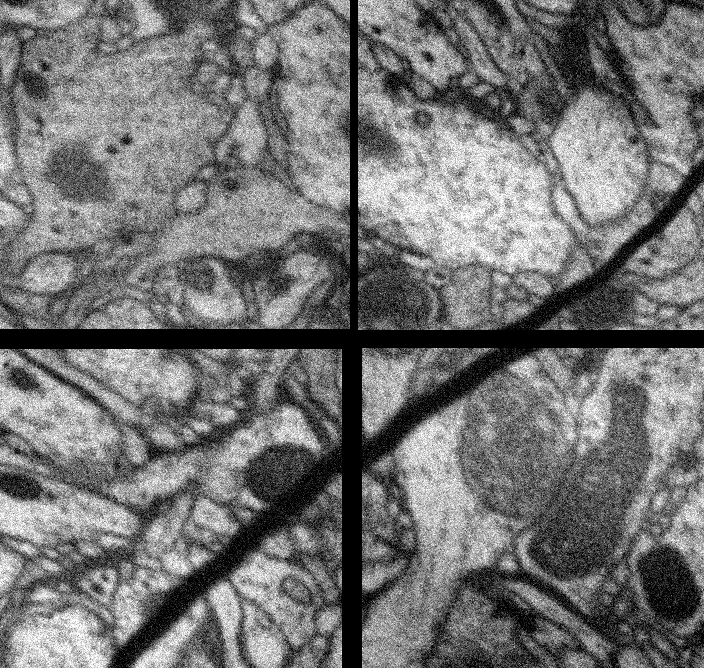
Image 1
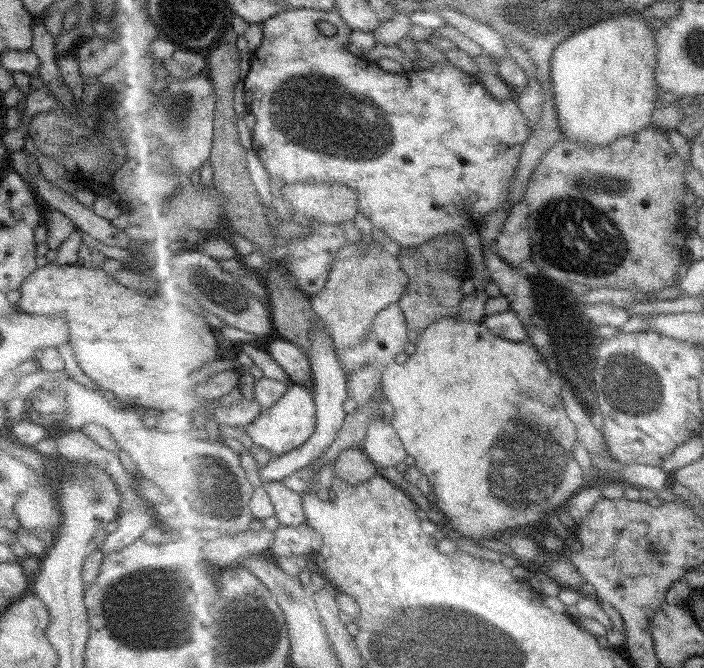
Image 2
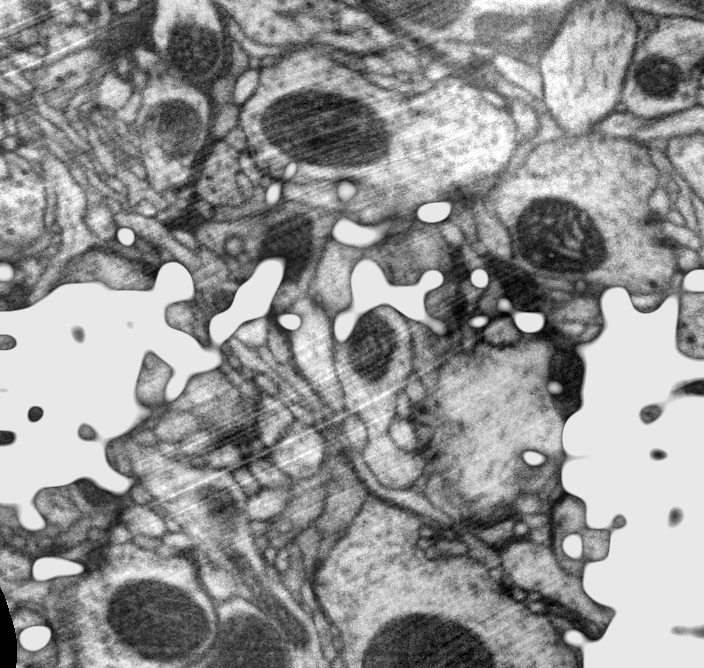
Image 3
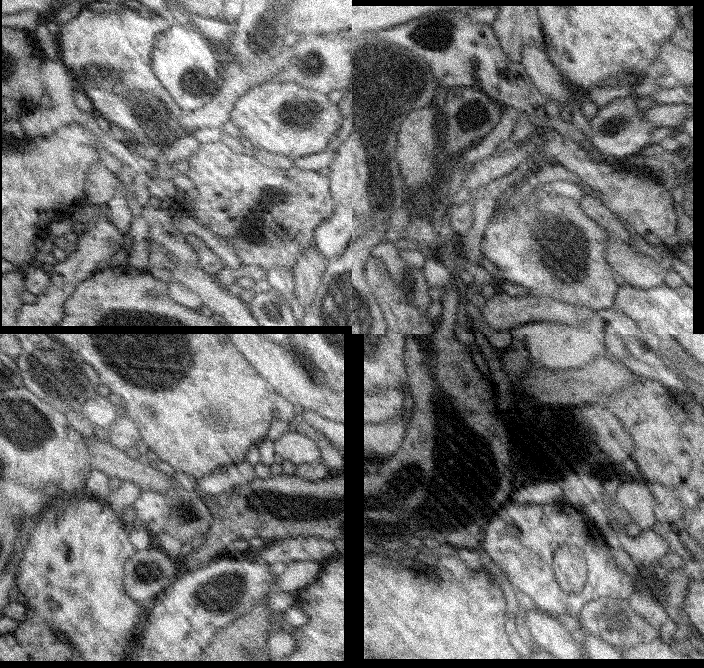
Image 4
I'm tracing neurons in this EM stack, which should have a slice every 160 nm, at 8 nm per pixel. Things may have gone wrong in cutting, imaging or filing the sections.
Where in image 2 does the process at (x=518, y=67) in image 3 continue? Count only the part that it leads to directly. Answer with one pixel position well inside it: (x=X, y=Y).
(x=483, y=35)

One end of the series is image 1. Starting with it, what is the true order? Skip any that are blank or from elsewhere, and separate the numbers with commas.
1, 2, 3, 4

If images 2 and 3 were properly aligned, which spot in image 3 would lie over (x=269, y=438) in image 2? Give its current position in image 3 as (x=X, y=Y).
(x=264, y=462)

